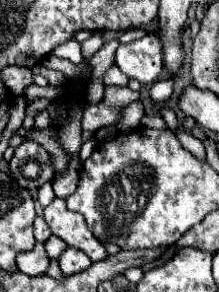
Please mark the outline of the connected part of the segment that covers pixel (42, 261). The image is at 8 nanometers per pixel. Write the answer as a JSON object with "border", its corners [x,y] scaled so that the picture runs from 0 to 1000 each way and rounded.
{"border":[[[164,829],[164,842],[137,863],[82,870],[73,904],[82,904],[82,925],[128,938],[128,945],[201,945],[210,918],[228,904],[228,884],[219,884],[219,870],[201,856],[201,836]]]}

